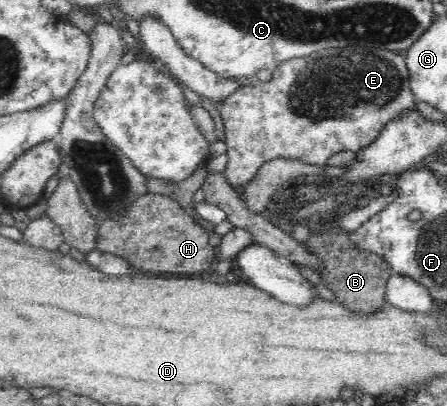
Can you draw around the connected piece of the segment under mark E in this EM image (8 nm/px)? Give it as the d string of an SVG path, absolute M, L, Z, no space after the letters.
M345 47L323 49L320 52L310 54L305 58L294 58L290 61L284 62L276 71L272 72L272 78L269 82L256 81L252 86L239 87L233 94L223 101L220 116L224 124L224 141L226 142L228 162L225 166L225 176L231 183L231 186L246 185L253 176L257 174L259 168L264 162L276 158L299 159L303 160L305 164L315 164L315 166L323 166L327 164L327 160L344 150L352 150L357 152L363 146L367 146L369 142L373 142L377 135L383 130L384 124L387 124L391 118L397 117L403 110L415 107L415 94L411 91L409 86L409 71L405 64L405 57L403 53L385 49L368 49L363 47Z

